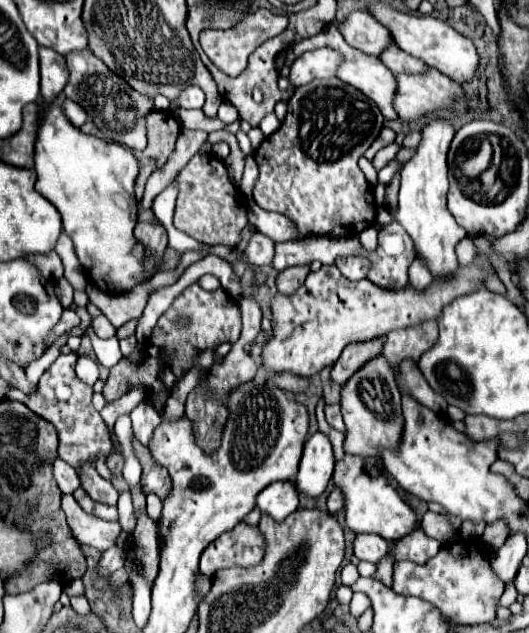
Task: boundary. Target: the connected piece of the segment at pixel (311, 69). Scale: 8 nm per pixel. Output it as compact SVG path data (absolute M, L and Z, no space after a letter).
M319 48L313 52L305 52L291 64L289 82L293 88L297 88L301 84L313 82L315 78L323 78L323 76L333 78L339 64L341 64L341 56L331 48Z

